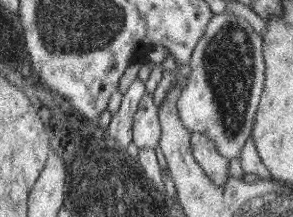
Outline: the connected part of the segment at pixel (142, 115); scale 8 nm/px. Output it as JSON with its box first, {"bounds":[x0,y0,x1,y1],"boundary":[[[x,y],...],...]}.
{"bounds":[133,93,161,148],"boundary":[[[144,93],[134,115],[133,142],[142,148],[156,148],[161,137],[160,110],[154,94]]]}

